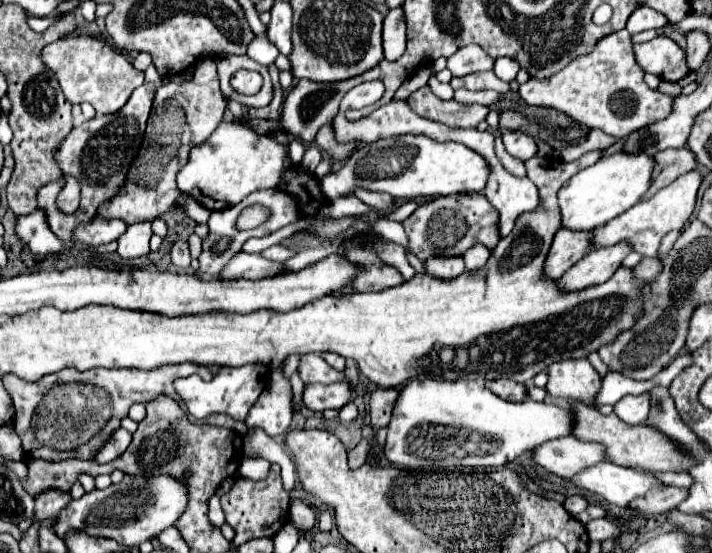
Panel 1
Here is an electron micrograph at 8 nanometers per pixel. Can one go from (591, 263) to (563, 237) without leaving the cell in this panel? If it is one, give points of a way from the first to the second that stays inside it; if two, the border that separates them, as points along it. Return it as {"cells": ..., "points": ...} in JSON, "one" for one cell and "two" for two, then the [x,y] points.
{"cells":"two","points":[[556,280],[562,277],[563,273],[566,273],[578,260],[589,254],[592,248]]}

